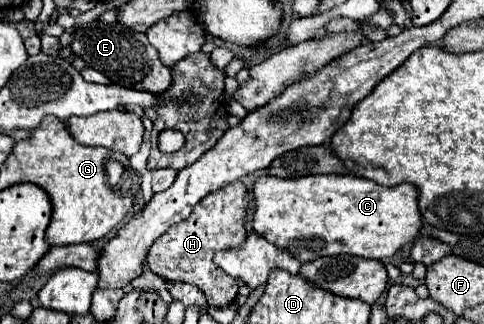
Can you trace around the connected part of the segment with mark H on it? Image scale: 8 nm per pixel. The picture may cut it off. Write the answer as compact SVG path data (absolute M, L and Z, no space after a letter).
M234 181L208 197L204 197L198 205L194 205L190 217L184 221L172 225L150 249L148 253L148 265L154 273L170 279L170 281L182 281L196 285L210 307L224 307L236 301L238 295L238 283L228 277L220 267L214 265L214 255L218 251L234 249L246 239L244 229L244 203L246 187L240 181Z

